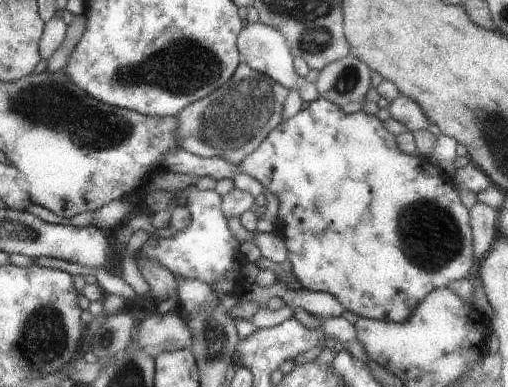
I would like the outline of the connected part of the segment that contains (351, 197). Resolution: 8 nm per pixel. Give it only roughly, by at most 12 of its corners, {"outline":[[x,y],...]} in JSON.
{"outline":[[326,98],[241,162],[302,288],[406,321],[478,269],[469,209],[374,112]]}

